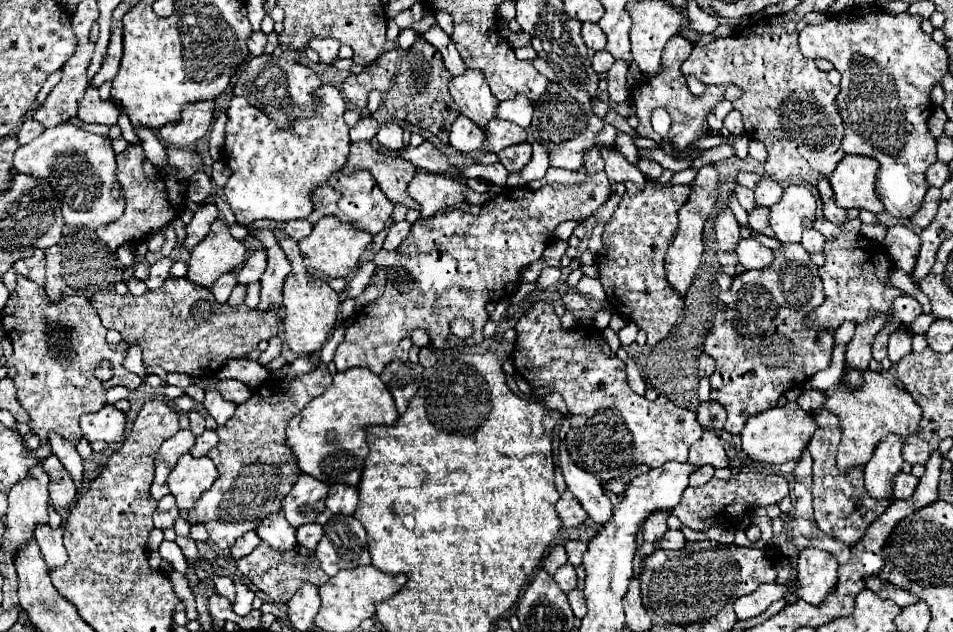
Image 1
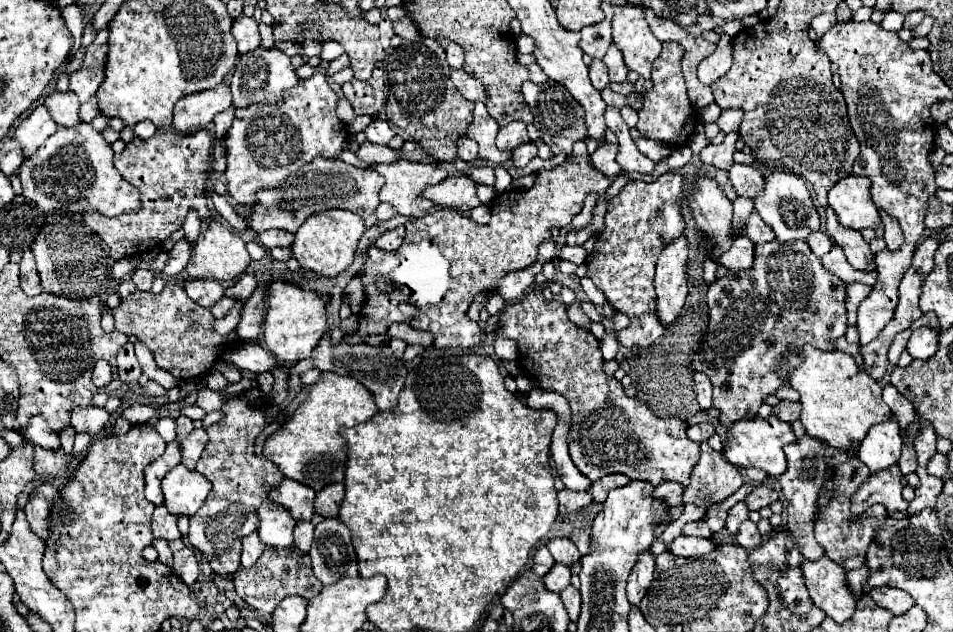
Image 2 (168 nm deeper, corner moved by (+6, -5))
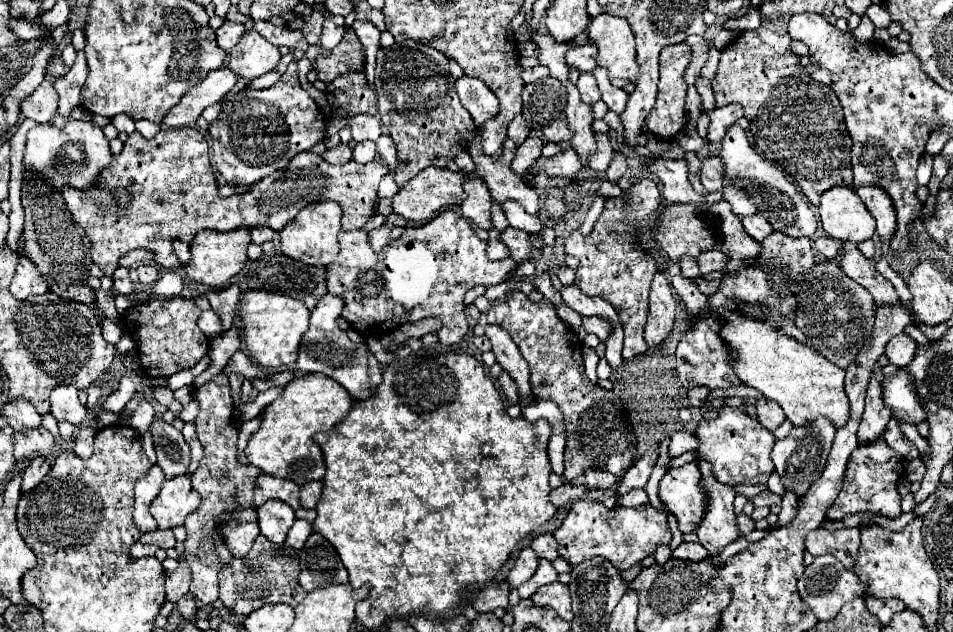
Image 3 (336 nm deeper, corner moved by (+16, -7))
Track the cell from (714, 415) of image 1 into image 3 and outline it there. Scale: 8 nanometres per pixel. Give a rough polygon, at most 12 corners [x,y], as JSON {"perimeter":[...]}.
{"perimeter":[[690,432],[670,436],[672,458],[698,448],[698,438]]}

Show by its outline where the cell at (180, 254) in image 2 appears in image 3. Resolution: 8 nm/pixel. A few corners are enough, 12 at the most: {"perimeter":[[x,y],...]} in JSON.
{"perimeter":[[144,266],[138,270],[140,282],[144,286],[154,284],[160,278],[158,266]]}

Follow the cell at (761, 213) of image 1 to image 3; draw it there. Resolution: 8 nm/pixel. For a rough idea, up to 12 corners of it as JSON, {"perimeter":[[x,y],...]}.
{"perimeter":[[762,216],[742,220],[744,230],[762,242],[772,226]]}

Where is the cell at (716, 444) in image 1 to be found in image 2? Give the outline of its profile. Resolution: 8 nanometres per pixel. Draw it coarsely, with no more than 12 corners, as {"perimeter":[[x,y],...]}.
{"perimeter":[[700,444],[684,502],[724,502],[744,484],[736,466]]}

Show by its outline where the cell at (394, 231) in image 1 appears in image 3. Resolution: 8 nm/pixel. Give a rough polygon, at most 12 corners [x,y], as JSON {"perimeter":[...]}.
{"perimeter":[[384,224],[368,232],[374,252],[402,234],[402,228]]}

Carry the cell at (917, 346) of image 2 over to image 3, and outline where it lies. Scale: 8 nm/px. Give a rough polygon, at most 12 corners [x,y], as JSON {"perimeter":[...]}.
{"perimeter":[[898,334],[886,344],[888,360],[904,368],[916,354],[916,342]]}

